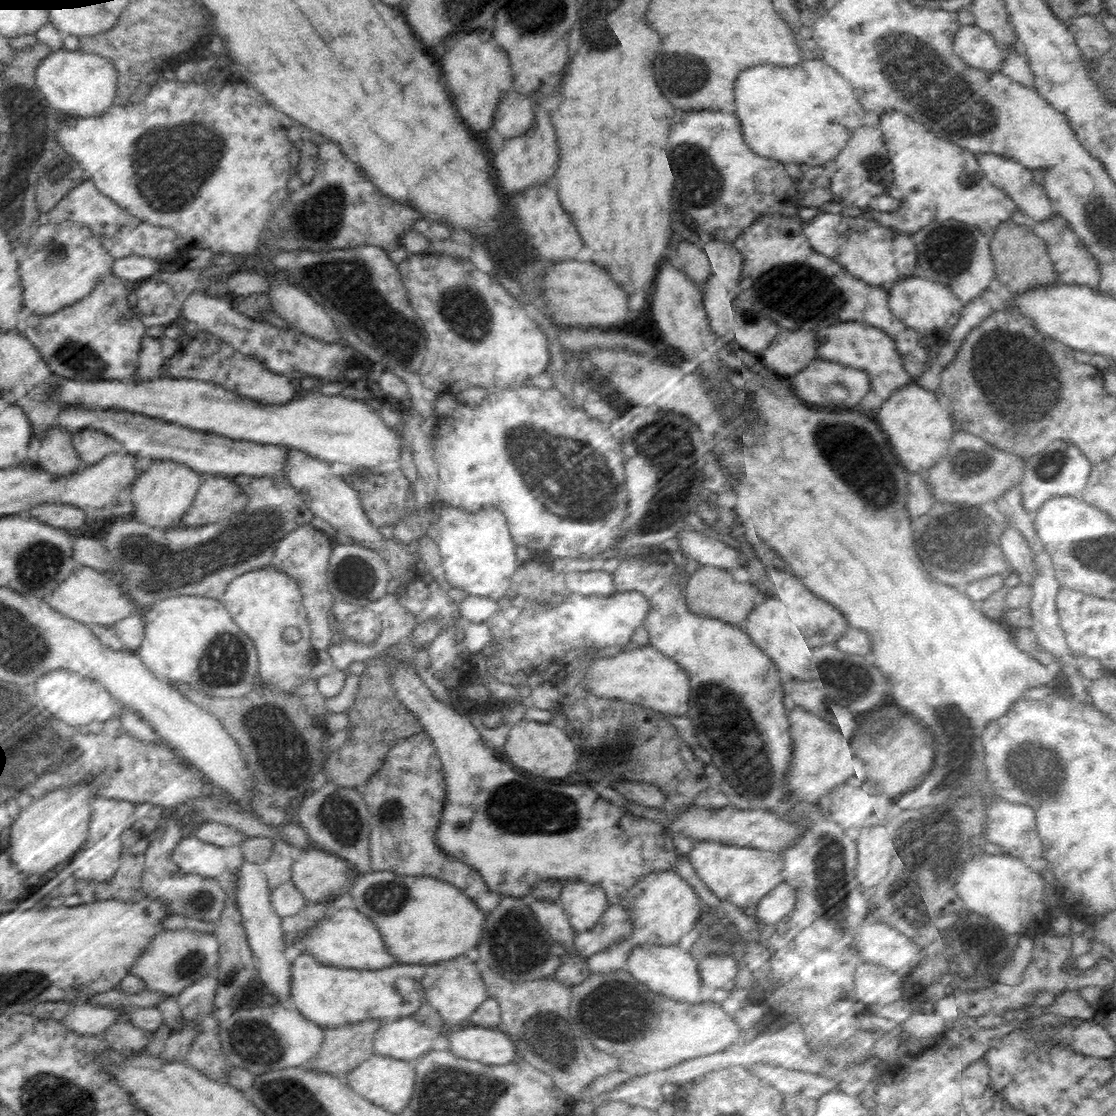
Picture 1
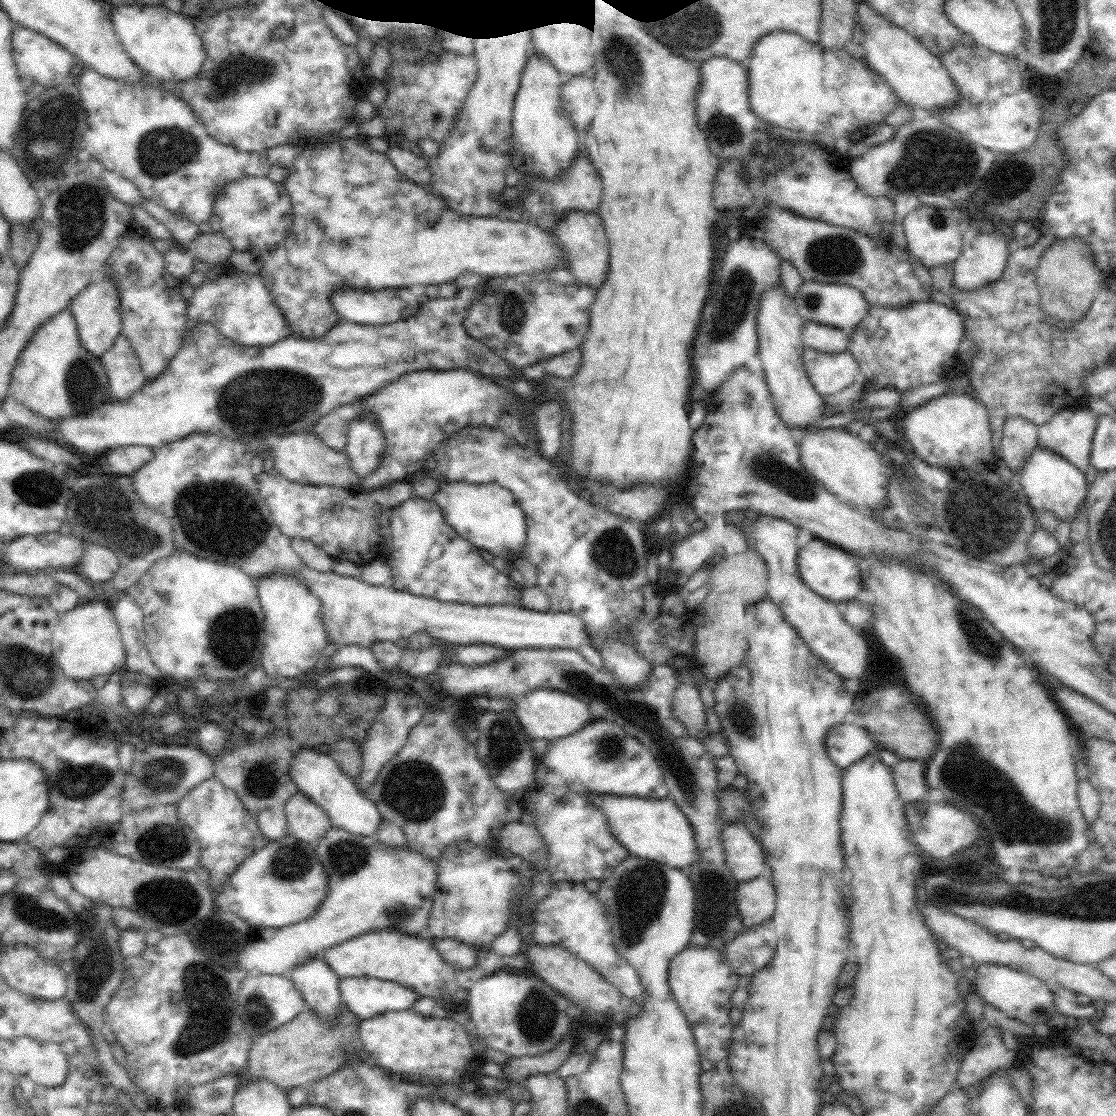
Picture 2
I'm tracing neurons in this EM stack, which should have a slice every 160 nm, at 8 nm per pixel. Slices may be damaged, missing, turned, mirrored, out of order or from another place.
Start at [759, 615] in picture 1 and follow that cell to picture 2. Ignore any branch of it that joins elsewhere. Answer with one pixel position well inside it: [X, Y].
[834, 573]

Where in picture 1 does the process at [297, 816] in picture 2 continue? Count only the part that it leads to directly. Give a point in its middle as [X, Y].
[317, 874]

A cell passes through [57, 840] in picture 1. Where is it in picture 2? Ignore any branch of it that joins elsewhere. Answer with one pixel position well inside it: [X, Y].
[5, 800]

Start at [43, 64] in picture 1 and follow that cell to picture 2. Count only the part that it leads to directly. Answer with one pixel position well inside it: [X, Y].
[168, 47]

